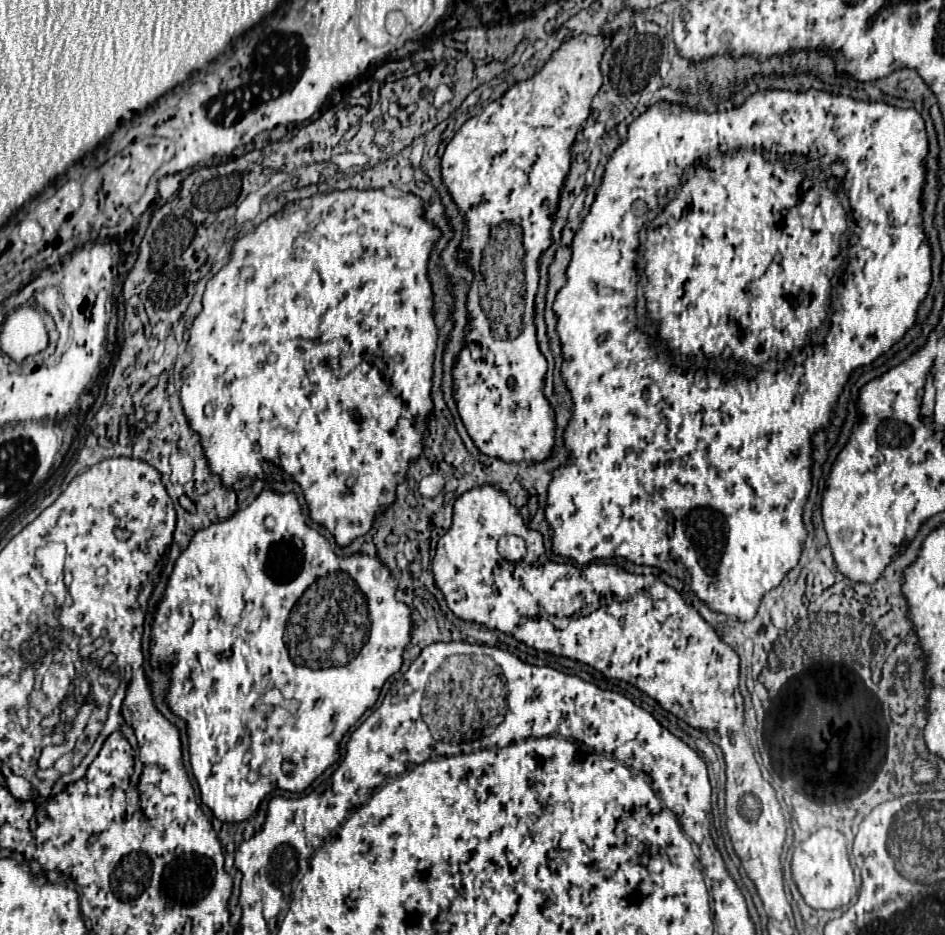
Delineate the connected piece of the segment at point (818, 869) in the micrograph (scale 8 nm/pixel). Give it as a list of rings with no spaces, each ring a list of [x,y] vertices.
[[[819,828],[805,842],[801,842],[793,852],[791,870],[801,896],[811,908],[823,908],[823,910],[841,908],[847,906],[851,898],[857,894],[857,884],[847,856],[845,836],[839,830]]]

